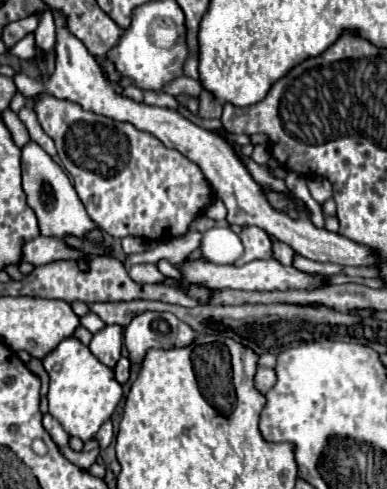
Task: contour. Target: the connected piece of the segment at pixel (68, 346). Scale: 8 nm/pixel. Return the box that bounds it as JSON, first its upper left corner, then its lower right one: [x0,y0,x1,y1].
[42,337,122,443]

